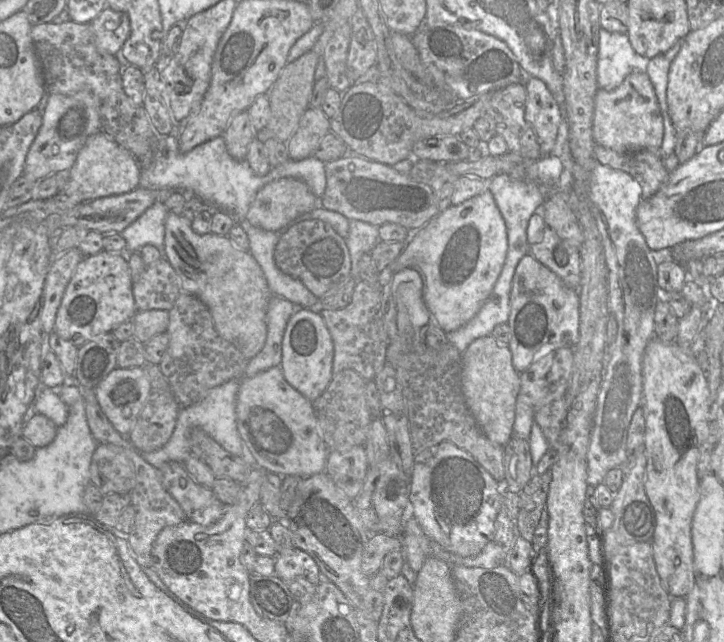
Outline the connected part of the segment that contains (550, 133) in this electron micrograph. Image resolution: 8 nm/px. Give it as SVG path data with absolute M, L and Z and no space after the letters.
M527 77L525 120L537 135L541 156L552 153L558 127L563 120L563 107L558 104L545 83L535 77Z

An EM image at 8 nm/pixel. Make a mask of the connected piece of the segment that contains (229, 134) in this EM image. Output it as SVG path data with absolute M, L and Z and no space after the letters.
M248 110L237 114L230 121L222 135L230 156L236 160L244 160L248 146L255 138L256 132L251 123Z

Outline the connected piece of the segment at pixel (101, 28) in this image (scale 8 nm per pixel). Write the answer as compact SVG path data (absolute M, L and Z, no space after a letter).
M108 5L89 24L95 37L95 46L100 53L118 54L130 35L128 15Z

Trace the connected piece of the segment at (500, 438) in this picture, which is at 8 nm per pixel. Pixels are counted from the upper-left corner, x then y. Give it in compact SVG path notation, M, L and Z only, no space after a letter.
M492 335L474 340L462 354L460 380L465 403L487 438L500 446L513 437L519 375L512 366L509 347L498 343Z

